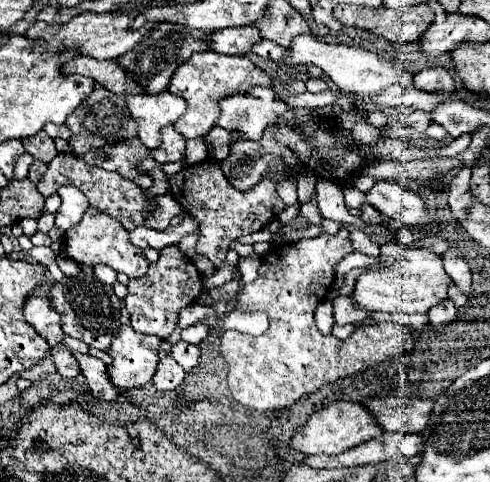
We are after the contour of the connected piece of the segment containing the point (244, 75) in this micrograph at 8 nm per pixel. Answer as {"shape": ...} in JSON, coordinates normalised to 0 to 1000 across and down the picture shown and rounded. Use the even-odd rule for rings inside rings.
{"shape":[[[416,106],[416,110],[392,110],[392,118],[371,131],[359,151],[351,151],[347,172],[343,172],[343,189],[351,197],[363,197],[380,210],[384,226],[380,234],[367,243],[367,251],[355,255],[355,268],[380,284],[380,288],[400,288],[400,284],[416,284],[445,251],[449,226],[445,226],[445,210],[457,201],[469,201],[478,193],[498,193],[522,176],[539,176],[539,180],[555,180],[580,210],[588,210],[592,201],[584,201],[580,176],[563,168],[559,160],[551,160],[547,151],[539,151],[535,143],[518,139],[514,127],[506,118],[469,118],[469,114],[441,114],[433,106]]]}

